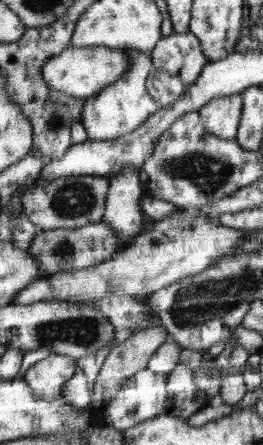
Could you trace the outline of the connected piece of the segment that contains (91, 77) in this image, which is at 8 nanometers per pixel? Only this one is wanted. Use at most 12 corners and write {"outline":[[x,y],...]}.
{"outline":[[69,46],[43,67],[48,87],[89,97],[130,73],[123,48]]}

